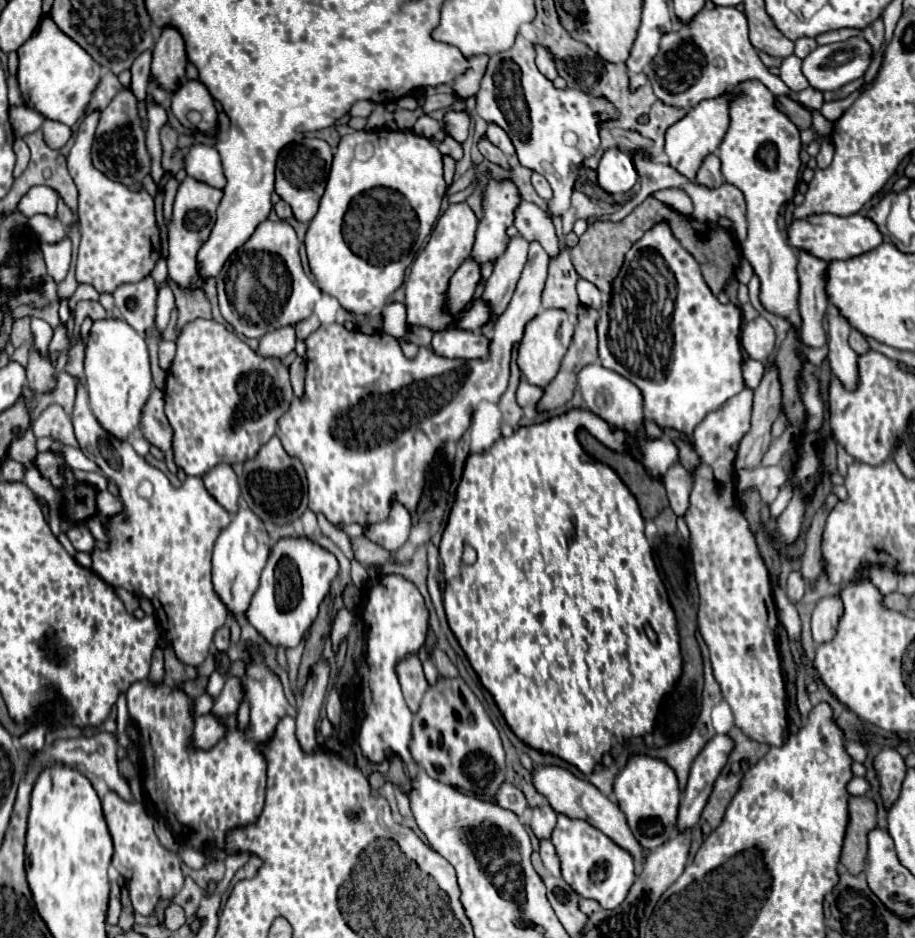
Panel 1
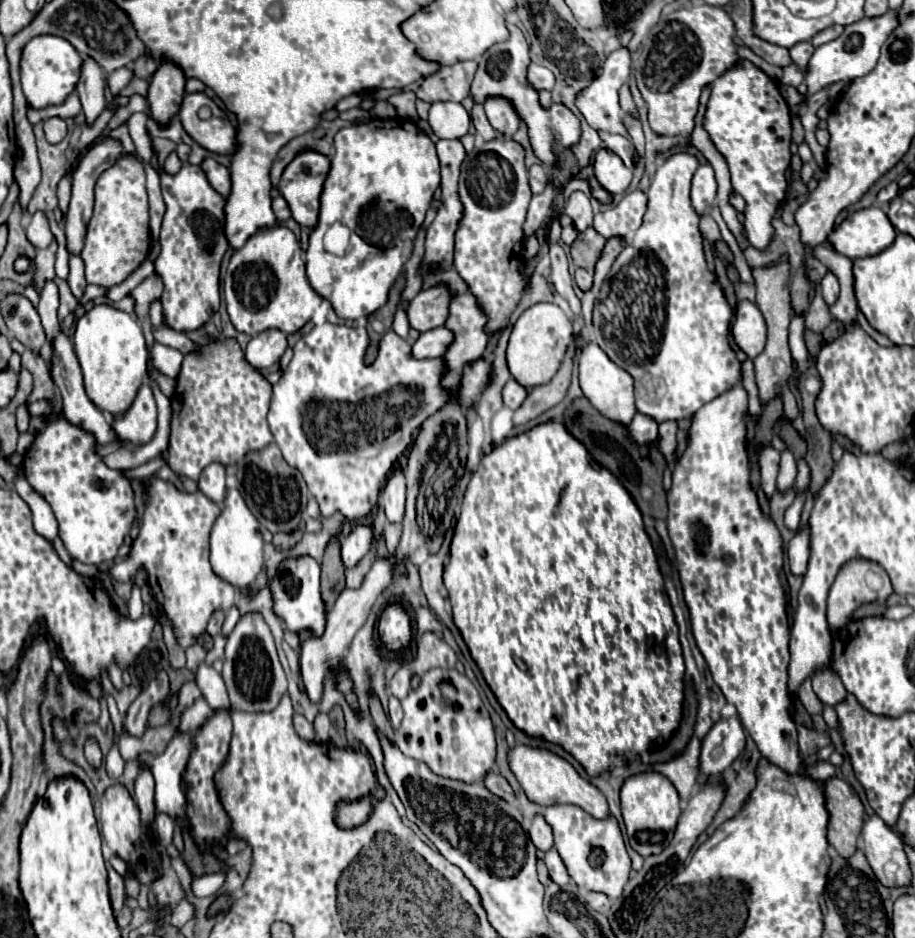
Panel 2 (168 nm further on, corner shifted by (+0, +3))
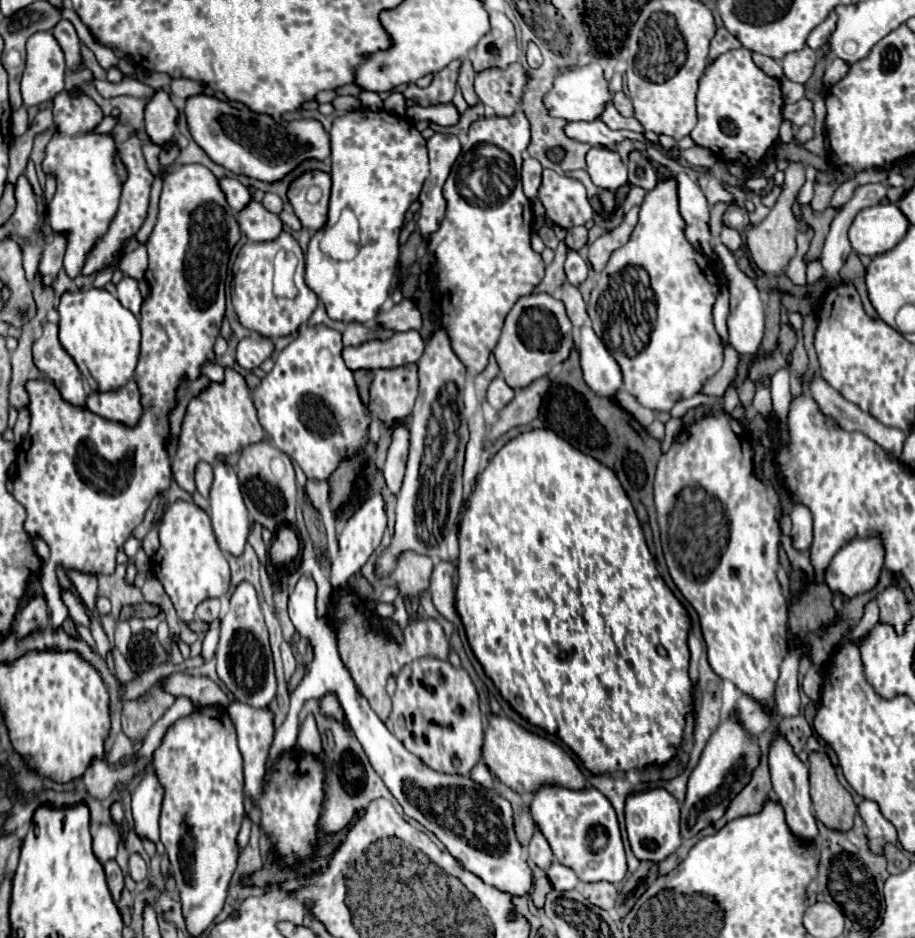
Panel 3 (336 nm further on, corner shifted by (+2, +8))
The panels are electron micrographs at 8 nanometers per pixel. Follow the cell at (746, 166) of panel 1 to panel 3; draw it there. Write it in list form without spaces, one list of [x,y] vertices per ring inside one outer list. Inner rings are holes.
[[[738,48],[738,50],[728,50],[724,54],[720,54],[714,64],[710,64],[706,68],[706,74],[700,78],[700,88],[698,88],[698,96],[696,96],[696,106],[698,106],[698,124],[692,130],[692,140],[698,146],[708,148],[710,152],[714,152],[716,156],[722,156],[722,160],[728,162],[740,162],[744,166],[744,186],[750,192],[762,192],[768,186],[768,178],[758,174],[762,168],[762,162],[766,160],[772,144],[778,140],[778,132],[780,132],[780,124],[782,124],[782,90],[780,90],[780,82],[768,74],[764,74],[750,56],[750,50],[746,48]]]

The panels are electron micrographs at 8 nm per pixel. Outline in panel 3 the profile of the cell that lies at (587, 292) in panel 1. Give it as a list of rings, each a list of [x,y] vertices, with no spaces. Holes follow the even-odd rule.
[[[568,250],[568,260],[566,260],[566,276],[568,276],[568,282],[578,286],[580,282],[586,280],[588,276],[588,262],[578,254],[578,252],[570,252]]]

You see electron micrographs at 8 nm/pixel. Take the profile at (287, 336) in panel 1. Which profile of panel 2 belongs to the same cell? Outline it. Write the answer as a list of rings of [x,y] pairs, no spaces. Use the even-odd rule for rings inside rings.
[[[268,329],[250,339],[250,343],[246,345],[244,357],[254,369],[266,369],[278,363],[286,347],[288,347],[286,335],[278,329]]]

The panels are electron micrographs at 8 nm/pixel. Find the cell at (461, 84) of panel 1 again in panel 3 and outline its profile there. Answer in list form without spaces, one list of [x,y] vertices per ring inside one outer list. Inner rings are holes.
[[[460,60],[450,62],[444,70],[434,74],[430,86],[426,86],[426,88],[418,88],[416,84],[408,84],[408,88],[404,90],[404,96],[414,100],[420,106],[450,102],[456,92],[456,80],[458,80],[460,66],[462,66]]]

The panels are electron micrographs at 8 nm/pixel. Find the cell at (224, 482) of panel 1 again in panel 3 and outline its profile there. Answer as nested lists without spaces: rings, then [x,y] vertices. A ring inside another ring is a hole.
[[[200,462],[196,466],[196,488],[204,498],[208,498],[212,482],[214,482],[214,468],[208,462]]]

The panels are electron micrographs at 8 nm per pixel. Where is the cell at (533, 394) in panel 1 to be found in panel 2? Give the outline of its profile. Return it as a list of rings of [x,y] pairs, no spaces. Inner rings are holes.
[[[510,379],[510,381],[504,385],[504,389],[502,389],[504,407],[508,407],[508,409],[518,409],[518,407],[522,405],[522,401],[526,399],[526,395],[528,395],[528,391],[526,391],[520,383],[516,383],[514,379]]]

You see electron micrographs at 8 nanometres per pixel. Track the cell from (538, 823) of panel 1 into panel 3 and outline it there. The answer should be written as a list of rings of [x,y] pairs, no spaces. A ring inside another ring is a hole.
[[[540,830],[534,832],[534,836],[532,836],[530,844],[528,844],[528,854],[530,854],[530,860],[536,862],[544,870],[546,870],[546,864],[550,864],[554,860],[550,844],[548,844],[548,840],[544,838],[544,834]]]

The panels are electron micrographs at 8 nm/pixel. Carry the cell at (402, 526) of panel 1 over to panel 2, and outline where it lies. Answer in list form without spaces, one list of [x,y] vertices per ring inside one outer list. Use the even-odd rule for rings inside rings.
[[[394,469],[386,481],[386,485],[380,491],[380,503],[386,509],[386,517],[392,523],[400,523],[404,515],[404,503],[406,503],[406,485],[404,485],[404,471]]]

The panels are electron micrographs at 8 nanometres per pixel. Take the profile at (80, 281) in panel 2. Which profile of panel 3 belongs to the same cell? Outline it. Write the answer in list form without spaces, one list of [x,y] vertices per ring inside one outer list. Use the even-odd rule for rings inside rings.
[[[60,92],[54,98],[54,122],[58,126],[46,148],[44,172],[54,174],[58,188],[48,206],[50,226],[54,232],[68,234],[68,248],[64,256],[64,272],[76,278],[82,270],[86,252],[94,246],[98,234],[104,234],[110,220],[118,210],[120,188],[127,172],[110,134],[92,134],[94,126],[102,120],[102,110],[88,96],[70,98]]]

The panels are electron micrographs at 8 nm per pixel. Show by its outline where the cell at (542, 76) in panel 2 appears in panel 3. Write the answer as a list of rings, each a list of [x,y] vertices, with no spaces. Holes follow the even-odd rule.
[[[516,62],[502,72],[500,68],[488,68],[476,76],[474,88],[484,106],[490,106],[496,116],[512,116],[522,104],[526,84],[530,82],[528,70]]]

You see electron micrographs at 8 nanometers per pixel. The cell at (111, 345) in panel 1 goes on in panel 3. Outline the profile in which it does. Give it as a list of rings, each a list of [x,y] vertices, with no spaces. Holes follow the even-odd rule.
[[[90,288],[76,294],[64,294],[58,306],[60,312],[60,344],[78,364],[84,380],[88,382],[92,392],[112,392],[114,388],[122,388],[126,380],[134,376],[138,356],[140,356],[140,322],[138,318],[120,304],[116,296],[106,292],[104,288]]]

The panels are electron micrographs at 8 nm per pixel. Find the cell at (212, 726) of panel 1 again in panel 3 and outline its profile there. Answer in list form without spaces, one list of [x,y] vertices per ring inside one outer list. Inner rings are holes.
[[[148,772],[132,794],[134,828],[140,838],[148,838],[152,842],[160,840],[158,816],[162,808],[162,798],[164,798],[164,788],[158,776],[154,772]]]

